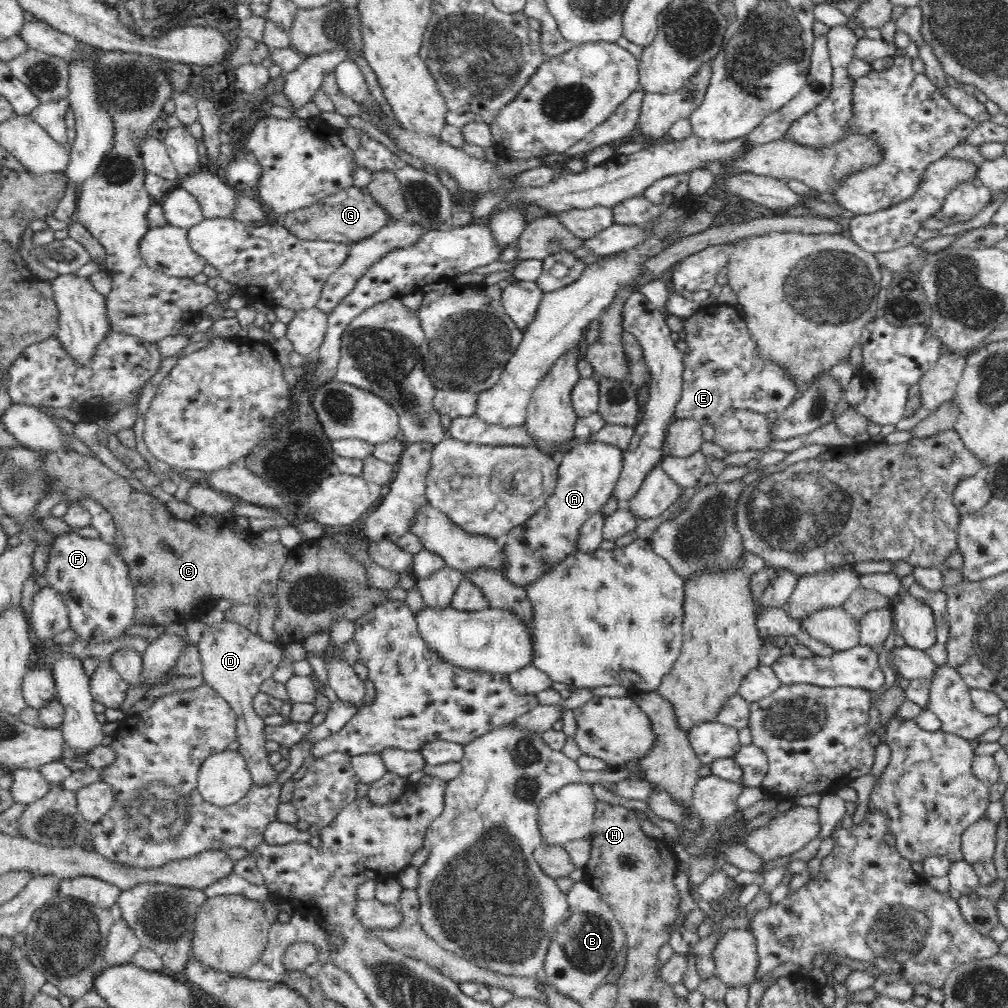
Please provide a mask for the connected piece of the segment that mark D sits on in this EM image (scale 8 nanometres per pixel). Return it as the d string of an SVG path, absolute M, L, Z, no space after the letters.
M224 619L206 627L198 643L203 676L207 686L214 689L224 701L227 701L237 718L239 742L238 753L246 759L248 769L252 773L255 786L268 787L274 785L279 778L273 765L268 761L266 737L264 736L265 721L254 711L252 699L258 697L261 685L273 678L278 664L284 658L283 647L265 642L253 634L245 626Z

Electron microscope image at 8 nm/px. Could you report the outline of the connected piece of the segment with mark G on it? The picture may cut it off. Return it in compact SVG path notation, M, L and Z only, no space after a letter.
M350 186L333 196L324 198L319 204L308 206L306 209L294 210L286 215L283 226L302 240L331 241L353 245L370 239L375 233L389 225L390 220L387 211L376 202L367 186L363 188Z

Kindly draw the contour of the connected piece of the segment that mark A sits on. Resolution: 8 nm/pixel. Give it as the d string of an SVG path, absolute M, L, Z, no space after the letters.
M600 441L578 443L566 454L558 457L557 483L546 504L536 514L514 527L504 545L504 568L500 573L516 586L526 588L536 582L550 564L558 564L577 548L578 537L584 522L610 500L618 482L623 451L618 446Z

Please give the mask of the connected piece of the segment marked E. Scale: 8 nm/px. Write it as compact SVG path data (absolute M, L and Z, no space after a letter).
M703 304L694 315L682 317L682 337L687 343L683 352L682 398L676 404L674 418L690 418L704 424L714 424L728 410L750 410L760 414L780 413L786 410L800 392L795 382L785 373L785 368L765 362L757 355L755 340L750 336L747 321L738 307L726 304Z

